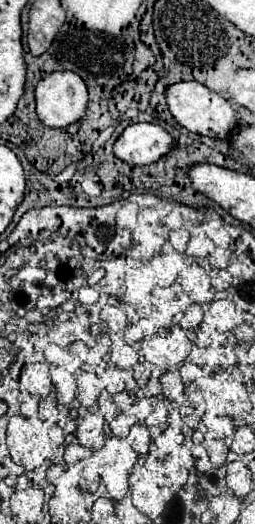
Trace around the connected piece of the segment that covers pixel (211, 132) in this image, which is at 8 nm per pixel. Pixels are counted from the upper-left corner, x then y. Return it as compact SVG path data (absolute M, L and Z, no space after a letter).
M179 82L167 88L167 104L173 114L173 118L187 128L189 132L195 132L199 136L207 138L219 138L219 140L231 140L233 132L239 128L237 124L237 112L235 108L217 92L209 90L207 86L199 82Z

